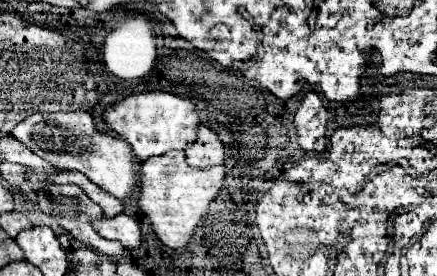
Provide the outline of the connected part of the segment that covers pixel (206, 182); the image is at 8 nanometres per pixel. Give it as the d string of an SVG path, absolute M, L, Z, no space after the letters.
M170 151L160 157L150 157L140 163L140 197L138 209L150 221L152 231L170 249L182 249L188 245L196 225L206 215L210 203L220 193L224 183L224 167L196 169L184 161L184 151Z

